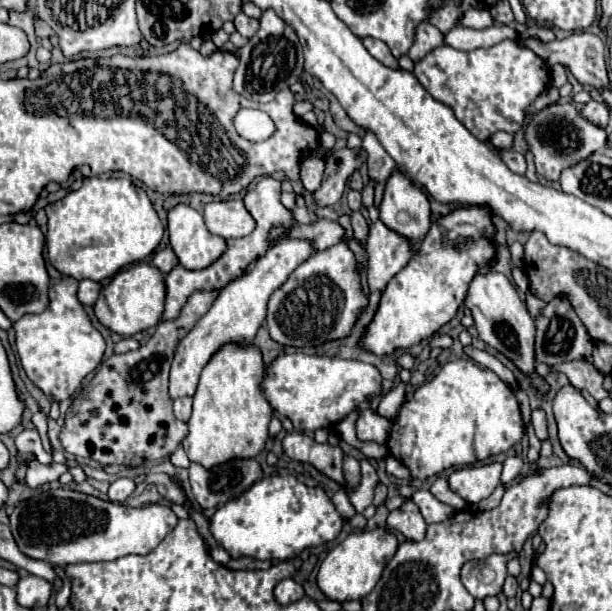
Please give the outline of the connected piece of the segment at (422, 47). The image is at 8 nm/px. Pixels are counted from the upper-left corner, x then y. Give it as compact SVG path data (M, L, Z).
M421 21L417 25L415 41L413 41L411 49L409 49L409 57L413 61L419 61L423 55L427 55L427 51L431 51L431 49L435 49L439 45L443 45L443 33L437 27L433 27L429 21Z

